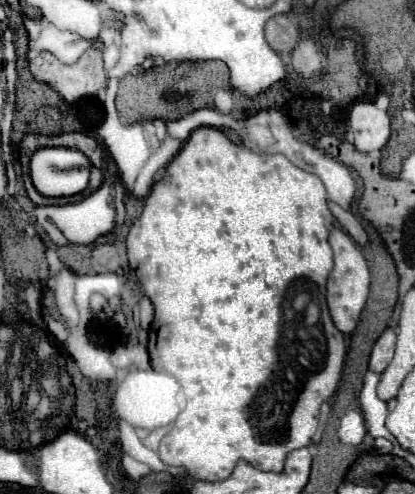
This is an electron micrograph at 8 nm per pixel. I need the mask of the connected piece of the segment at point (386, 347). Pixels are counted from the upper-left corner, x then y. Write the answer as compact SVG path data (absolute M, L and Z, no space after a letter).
M387 328L387 330L379 336L379 340L375 342L375 346L373 346L373 350L371 350L369 370L381 374L381 372L389 366L389 362L391 362L391 358L393 358L393 350L395 350L395 330Z

